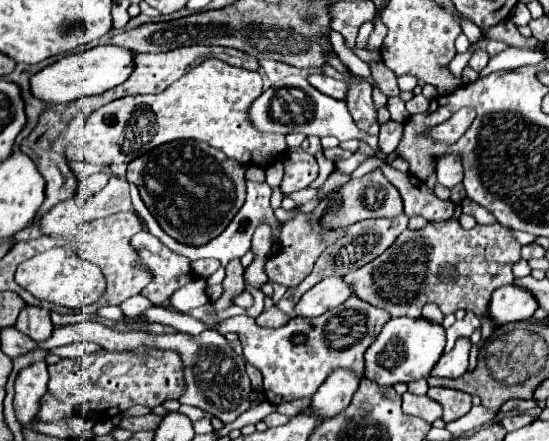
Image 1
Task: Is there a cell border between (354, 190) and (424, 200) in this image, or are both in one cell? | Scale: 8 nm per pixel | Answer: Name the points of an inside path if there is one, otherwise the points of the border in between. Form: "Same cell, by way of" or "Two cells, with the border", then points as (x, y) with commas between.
Two cells, with the border (352, 178), (361, 178), (366, 174), (372, 173), (374, 170), (381, 170), (383, 175), (397, 188), (398, 194), (401, 194), (404, 212)

